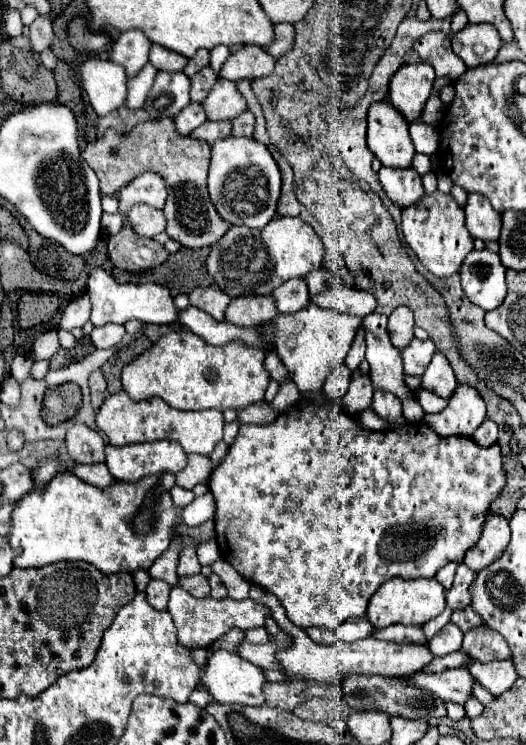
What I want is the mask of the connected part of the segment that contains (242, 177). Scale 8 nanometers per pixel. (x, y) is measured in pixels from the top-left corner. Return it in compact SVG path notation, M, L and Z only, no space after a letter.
M228 136L212 144L212 158L208 168L208 194L220 218L228 224L264 228L276 216L280 186L280 168L262 142L244 136Z

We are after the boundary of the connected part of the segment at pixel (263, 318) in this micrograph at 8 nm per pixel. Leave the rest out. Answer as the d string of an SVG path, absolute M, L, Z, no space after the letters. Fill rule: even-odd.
M242 296L234 298L226 308L226 322L242 328L258 328L272 322L278 308L272 296Z

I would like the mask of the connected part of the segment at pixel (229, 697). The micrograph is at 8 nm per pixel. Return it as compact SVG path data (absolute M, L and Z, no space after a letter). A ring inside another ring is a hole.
M218 650L208 658L208 664L204 668L204 678L200 680L200 686L206 686L208 692L212 694L212 698L216 702L222 704L244 704L244 706L262 706L266 702L266 696L262 692L264 684L266 684L266 676L264 670L240 656L236 656L234 652L228 650Z

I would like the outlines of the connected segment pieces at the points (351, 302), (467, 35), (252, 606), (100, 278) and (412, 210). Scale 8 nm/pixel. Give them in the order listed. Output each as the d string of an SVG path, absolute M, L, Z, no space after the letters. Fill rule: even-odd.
M320 268L306 276L310 300L322 308L334 308L364 318L376 310L376 298L360 288L346 286L328 268Z
M468 24L452 36L452 48L464 60L466 70L490 64L502 44L504 42L492 24Z
M178 584L170 592L168 612L174 620L178 640L184 646L190 646L190 648L208 646L214 640L222 638L232 628L248 630L248 628L264 626L266 618L270 616L270 608L256 602L256 600L252 600L252 598L244 598L244 600L232 600L232 598L216 600L216 598L210 598L210 596L208 598L194 598L190 592L184 592L184 588L180 588Z
M94 266L88 274L88 294L92 300L92 324L104 326L108 322L124 324L128 320L140 320L144 324L174 324L176 306L168 288L160 284L118 284L104 268Z
M438 190L430 196L424 196L422 202L402 210L402 234L406 244L416 252L418 260L434 276L440 278L456 274L466 254L474 250L474 238L464 226L464 210L450 194L442 194ZM422 208L430 208L430 210L422 210Z

